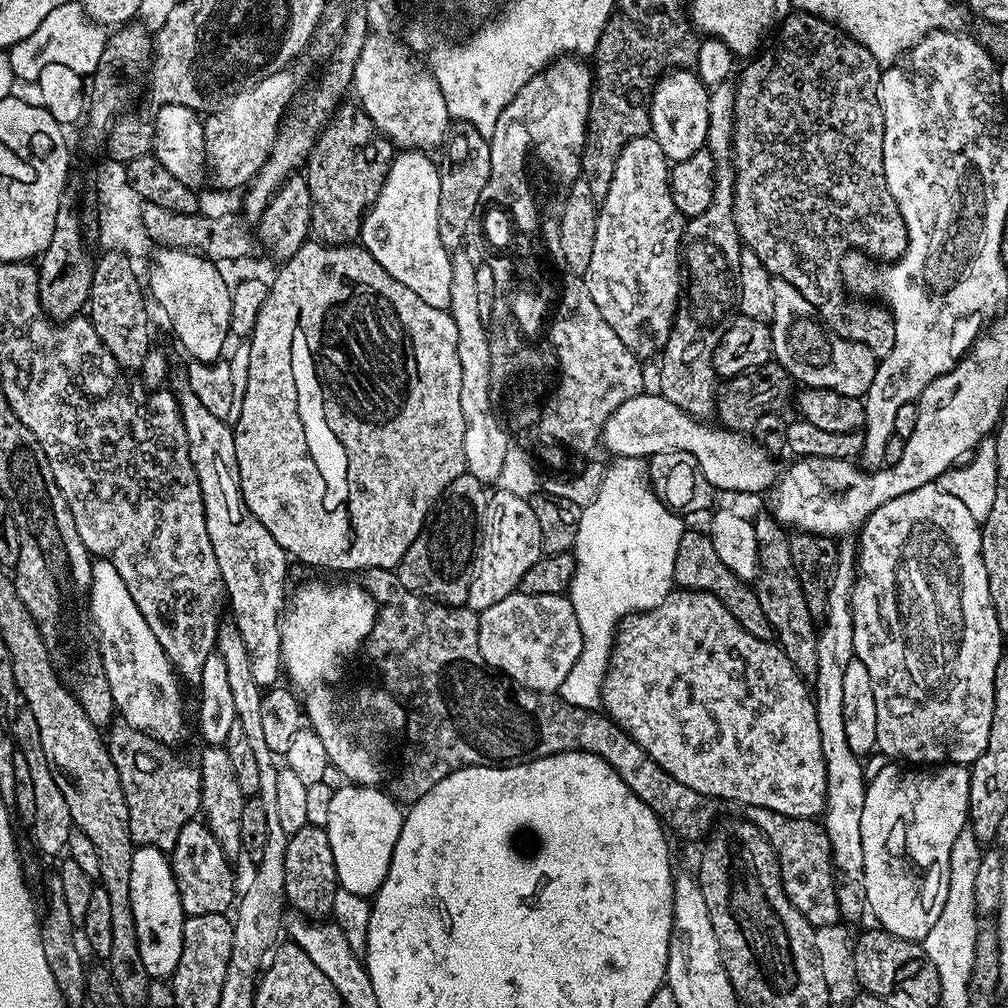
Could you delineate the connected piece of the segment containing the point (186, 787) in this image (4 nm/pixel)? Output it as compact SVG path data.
M123 722L116 723L111 725L112 733L107 733L106 743L122 782L130 814L132 843L145 848L158 848L165 854L171 853L182 826L186 826L186 822L193 820L200 812L199 771L193 765L191 768L186 761L179 760L172 753L173 749L155 736L147 736L145 732Z

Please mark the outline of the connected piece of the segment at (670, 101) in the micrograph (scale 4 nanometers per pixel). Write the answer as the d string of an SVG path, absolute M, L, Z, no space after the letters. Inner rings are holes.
M692 70L665 71L660 78L652 92L652 101L646 104L646 120L650 125L650 135L658 142L658 146L662 146L662 154L669 162L696 156L699 148L703 149L708 142L709 89Z

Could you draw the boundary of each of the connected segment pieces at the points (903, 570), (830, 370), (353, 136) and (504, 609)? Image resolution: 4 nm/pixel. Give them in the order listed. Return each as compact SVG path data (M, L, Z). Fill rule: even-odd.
M933 482L933 483L931 483L931 484L927 484L927 485L926 485L926 486L922 486L922 487L921 487L921 488L919 488L919 489L918 489L918 490L910 490L910 494L902 494L902 495L901 495L901 496L899 496L899 497L898 497L898 498L890 498L890 502L886 502L886 503L885 503L885 504L883 504L883 505L882 505L882 506L878 506L878 510L874 510L874 511L873 511L873 512L871 512L871 513L870 513L870 514L869 514L869 515L868 515L868 519L867 519L867 520L865 520L865 521L864 521L864 523L863 523L863 525L862 525L862 527L861 527L861 528L860 528L860 529L859 529L859 532L858 532L858 537L859 537L859 536L860 536L860 540L859 540L859 539L858 539L858 559L857 559L857 561L856 561L856 581L855 581L855 582L853 582L853 584L852 584L852 625L853 625L853 626L854 626L854 656L855 656L855 659L857 659L857 660L860 660L860 661L861 661L861 662L862 662L862 666L866 666L866 670L867 670L867 672L868 672L868 673L869 673L869 674L870 674L870 687L871 687L871 688L872 688L872 689L874 689L874 706L878 706L878 730L877 730L877 731L876 731L876 748L877 748L877 749L878 749L878 752L881 752L881 754L882 754L882 755L884 755L884 756L888 756L888 757L884 757L884 758L891 758L891 759L892 759L892 760L893 760L893 761L896 761L896 762L907 762L907 763L908 763L908 764L909 764L909 765L912 765L912 766L939 766L939 765L941 765L941 764L943 764L943 763L945 763L945 762L947 762L947 763L949 763L949 764L966 764L966 765L969 765L969 766L970 766L970 765L972 765L972 763L974 763L974 761L975 761L975 760L976 760L976 759L978 759L978 757L980 757L980 755L981 755L981 754L982 754L982 753L984 753L984 751L986 751L986 750L987 750L987 749L988 749L988 743L989 743L989 742L990 742L990 726L991 726L991 725L992 725L992 719L993 719L993 718L994 718L994 678L995 678L995 677L996 677L996 671L997 671L997 670L998 670L998 666L999 666L999 665L1000 665L1000 662L1001 662L1001 659L1002 659L1002 653L1000 653L1000 647L1002 647L1002 646L1003 646L1003 644L1006 644L1006 637L1005 637L1005 636L1004 636L1004 635L1002 635L1002 634L1001 634L1001 633L1000 633L1000 627L999 627L999 626L998 626L998 618L997 618L997 617L996 617L996 611L995 611L995 610L994 610L994 606L993 606L993 605L992 605L992 599L991 599L991 598L990 598L990 586L989 586L989 585L988 585L988 579L987 579L987 578L986 578L986 566L985 566L985 565L984 565L984 563L983 563L983 562L982 562L982 550L981 550L981 549L980 549L980 530L981 530L981 525L980 525L980 524L979 524L979 523L978 523L978 521L976 521L976 519L975 519L975 518L974 518L974 514L970 514L970 510L966 510L966 506L965 506L965 504L963 504L963 502L961 502L961 500L960 500L960 499L959 499L959 498L954 498L954 494L946 494L946 490L942 490L942 489L941 489L941 488L940 488L940 486L939 486L939 483L936 483L936 482Z
M776 280L772 290L774 312L770 327L774 360L803 387L825 388L863 398L870 390L870 382L874 382L878 357L866 346L833 334L819 319L811 320L808 315L813 315L814 309L794 286Z
M359 106L341 107L332 116L330 124L336 129L329 136L325 132L319 133L306 159L306 179L310 186L312 202L309 231L311 237L319 243L324 243L329 247L345 247L348 243L359 239L363 217L381 194L390 166L395 160L396 150L392 141L377 129L363 108Z
M514 591L502 602L479 613L478 650L488 667L507 676L521 688L533 688L535 692L555 693L566 682L570 666L578 662L582 654L582 630L578 630L578 618L574 606L564 594L526 594Z

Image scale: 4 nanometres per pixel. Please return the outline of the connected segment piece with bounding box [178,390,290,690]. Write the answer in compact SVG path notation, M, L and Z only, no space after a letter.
M184 390L179 393L178 399L180 401L180 413L182 414L182 420L186 426L186 438L188 439L188 445L190 446L190 458L192 459L192 465L194 470L198 474L198 482L200 483L200 489L202 490L202 498L204 499L204 513L206 514L206 524L208 526L208 541L214 546L214 556L218 558L218 568L220 570L220 578L223 587L226 589L226 600L232 603L232 616L231 619L236 625L238 634L242 634L242 642L246 646L246 654L250 658L250 674L254 674L254 682L260 685L261 689L267 690L277 683L276 680L281 679L282 676L282 661L280 658L280 621L282 619L282 613L286 608L286 592L284 596L284 583L288 580L288 564L290 565L290 557L285 552L282 546L278 546L278 542L274 542L274 538L270 534L270 530L266 530L266 526L262 526L262 522L258 522L258 518L250 509L246 506L244 501L244 495L240 489L240 475L238 474L238 462L236 461L236 455L234 454L234 438L232 437L232 428L227 423L218 418L214 418L214 414L210 414L210 410L206 410L206 406L202 406L202 402L198 398L198 394Z

